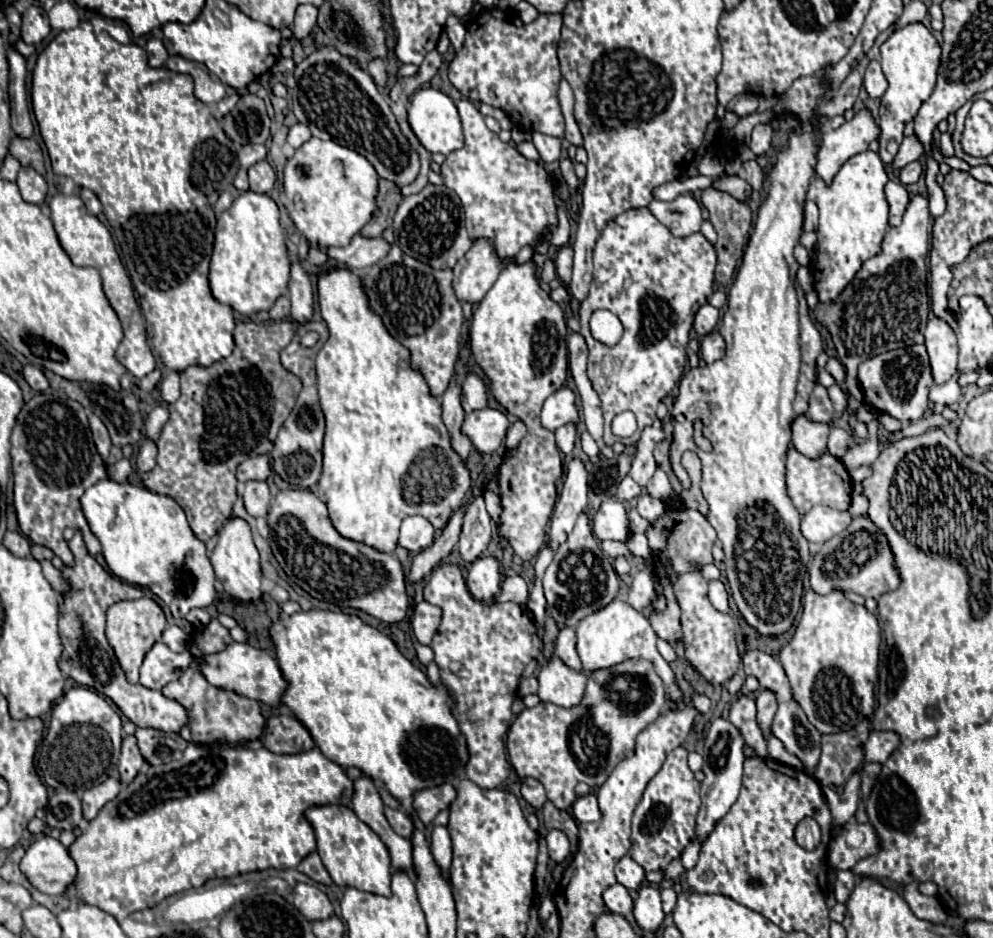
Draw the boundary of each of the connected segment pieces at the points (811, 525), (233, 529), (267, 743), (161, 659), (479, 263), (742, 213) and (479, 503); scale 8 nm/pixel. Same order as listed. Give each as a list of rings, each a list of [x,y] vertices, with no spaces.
[[[816,505],[810,513],[802,517],[802,535],[810,543],[820,545],[832,539],[834,535],[842,533],[850,521],[852,517],[848,515],[848,511],[836,511],[830,507]]]
[[[230,517],[230,521],[226,521],[226,525],[220,529],[218,533],[218,543],[210,555],[216,579],[224,585],[226,593],[230,593],[234,599],[240,601],[258,601],[260,599],[260,557],[258,557],[258,549],[252,541],[252,531],[250,525],[240,519],[240,517]]]
[[[292,715],[270,717],[260,739],[262,745],[272,753],[300,753],[314,747],[310,733]]]
[[[158,641],[140,667],[140,683],[148,689],[162,689],[166,683],[176,681],[192,663],[194,655],[190,651],[174,653],[168,645]]]
[[[484,239],[474,241],[472,249],[454,267],[452,285],[458,301],[478,305],[498,279],[500,269],[502,261],[496,259],[492,245]]]
[[[712,187],[702,191],[702,205],[708,209],[710,213],[710,223],[714,225],[716,233],[718,233],[718,243],[716,243],[716,253],[718,253],[718,265],[716,265],[716,279],[722,285],[730,285],[734,271],[742,259],[744,247],[748,243],[748,235],[752,229],[752,209],[748,207],[748,203],[742,203],[734,197],[730,197],[728,193],[716,191]]]
[[[476,495],[464,515],[458,551],[464,557],[464,561],[470,563],[488,549],[490,539],[492,539],[492,519],[486,511],[484,497]]]

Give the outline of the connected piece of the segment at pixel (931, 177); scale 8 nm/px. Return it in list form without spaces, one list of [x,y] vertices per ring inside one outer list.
[[[930,161],[930,171],[926,171],[926,187],[928,187],[928,201],[930,201],[930,215],[940,217],[946,211],[946,199],[942,187],[936,181],[938,175],[938,161]]]

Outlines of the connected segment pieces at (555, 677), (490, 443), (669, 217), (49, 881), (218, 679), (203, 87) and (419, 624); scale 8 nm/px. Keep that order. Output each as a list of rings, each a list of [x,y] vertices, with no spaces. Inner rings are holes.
[[[552,657],[548,665],[542,667],[538,681],[540,701],[548,701],[564,709],[578,705],[586,691],[586,675],[572,671],[558,657]]]
[[[486,407],[466,415],[462,433],[480,453],[494,453],[504,443],[508,425],[508,417],[502,411]]]
[[[678,195],[670,203],[652,201],[648,209],[674,237],[694,235],[702,227],[702,209],[692,195]]]
[[[38,837],[20,863],[22,873],[42,893],[64,895],[76,881],[78,869],[68,849],[54,837]]]
[[[230,643],[230,645],[226,645],[226,649],[222,649],[218,653],[204,655],[200,661],[200,671],[210,685],[234,691],[238,695],[262,701],[272,707],[280,705],[280,695],[286,689],[286,681],[280,673],[278,663],[262,649],[256,649],[248,643]]]
[[[168,57],[166,61],[166,69],[174,71],[174,73],[186,73],[194,79],[194,95],[202,101],[202,103],[218,103],[220,99],[226,97],[226,87],[224,83],[210,75],[210,71],[204,65],[198,65],[194,61],[186,61],[184,57]]]
[[[426,601],[416,603],[414,615],[412,615],[412,629],[414,629],[416,639],[422,645],[430,645],[430,641],[432,641],[436,629],[438,629],[438,625],[440,625],[440,619],[442,619],[440,607],[430,605]]]

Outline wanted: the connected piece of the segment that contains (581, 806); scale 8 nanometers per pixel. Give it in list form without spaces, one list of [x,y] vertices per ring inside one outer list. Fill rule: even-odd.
[[[588,793],[584,797],[576,797],[574,805],[572,805],[572,815],[578,823],[586,823],[586,821],[598,821],[600,817],[600,809],[598,809],[598,801],[594,793]]]

